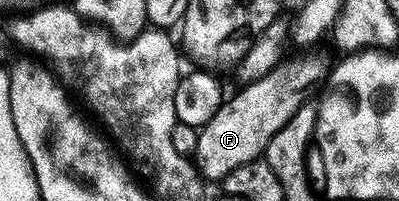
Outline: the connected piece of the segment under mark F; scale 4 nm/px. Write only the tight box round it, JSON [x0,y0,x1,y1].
[194,58,326,180]

